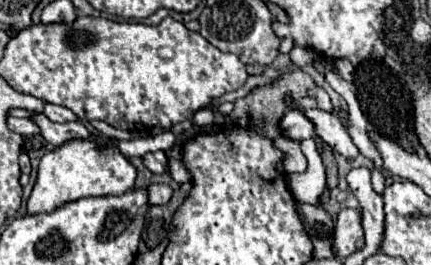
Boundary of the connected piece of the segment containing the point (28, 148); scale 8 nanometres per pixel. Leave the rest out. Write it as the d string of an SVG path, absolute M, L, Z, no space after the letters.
M32 135L32 137L24 137L24 145L22 149L30 155L31 161L31 172L30 172L30 181L28 185L23 188L22 194L22 204L20 209L17 212L16 217L22 217L27 213L27 200L32 192L33 186L37 179L38 174L38 163L42 159L42 155L46 155L48 151L52 151L54 147L42 137L42 135Z

